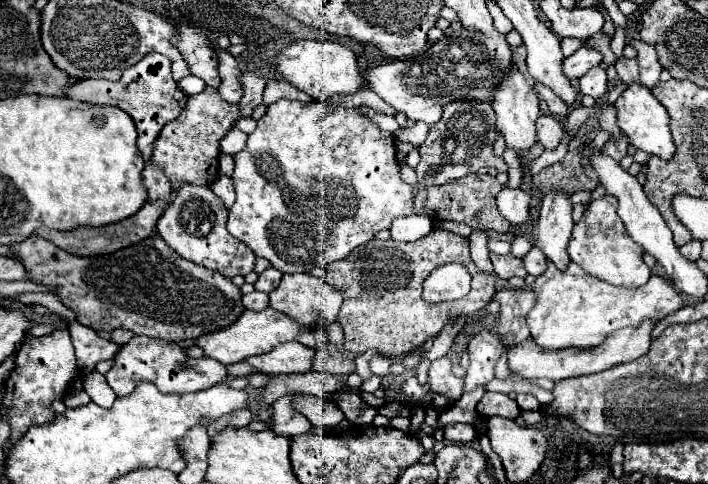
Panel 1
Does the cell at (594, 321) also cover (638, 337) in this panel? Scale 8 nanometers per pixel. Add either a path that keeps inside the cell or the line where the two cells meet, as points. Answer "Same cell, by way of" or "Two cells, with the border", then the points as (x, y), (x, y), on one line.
Two cells, with the border (548, 350), (570, 347), (596, 348), (603, 344), (609, 336), (622, 329), (639, 327), (645, 320), (650, 320), (655, 324)

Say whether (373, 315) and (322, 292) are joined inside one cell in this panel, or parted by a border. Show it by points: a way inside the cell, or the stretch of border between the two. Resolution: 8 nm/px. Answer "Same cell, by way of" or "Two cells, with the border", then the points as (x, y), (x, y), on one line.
Two cells, with the border (324, 279), (327, 284), (334, 286), (343, 295), (343, 303), (337, 314), (336, 321)

